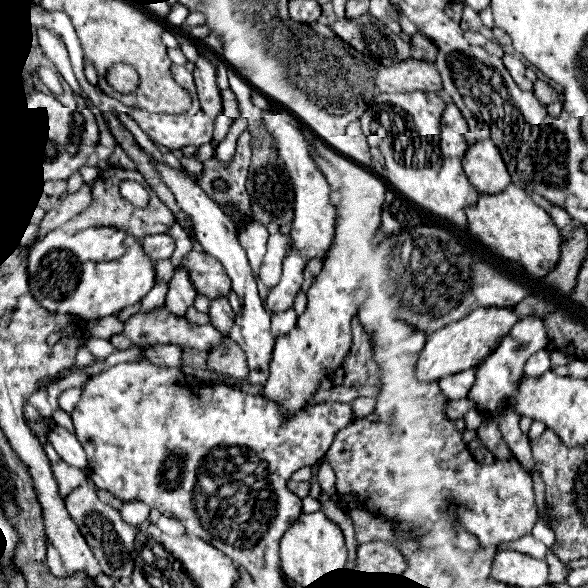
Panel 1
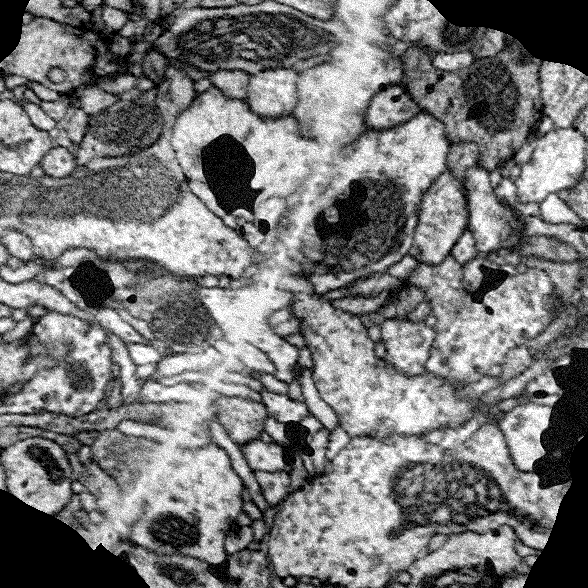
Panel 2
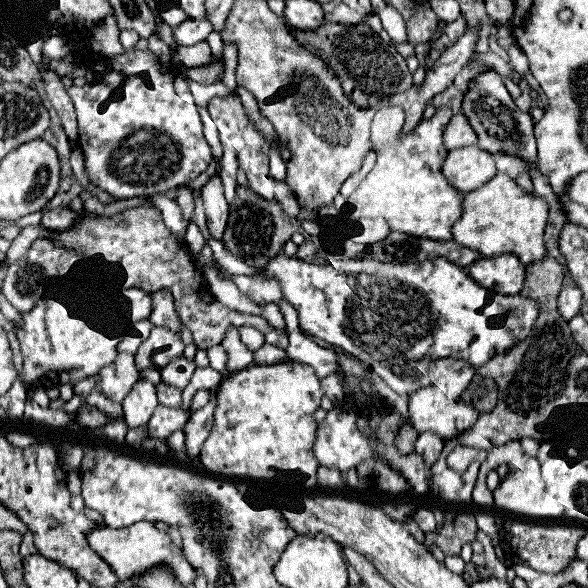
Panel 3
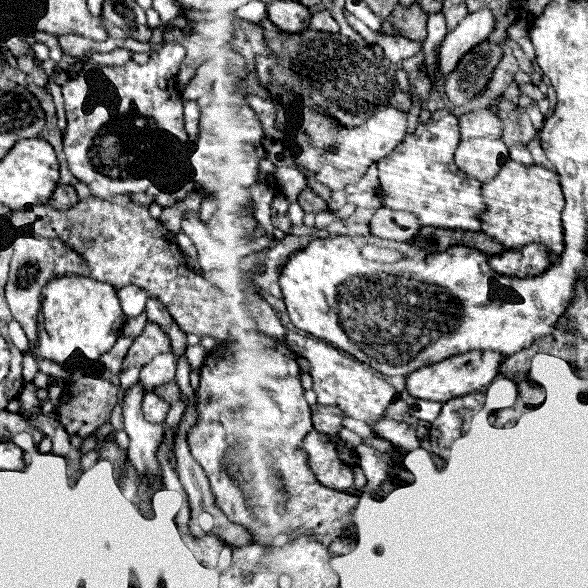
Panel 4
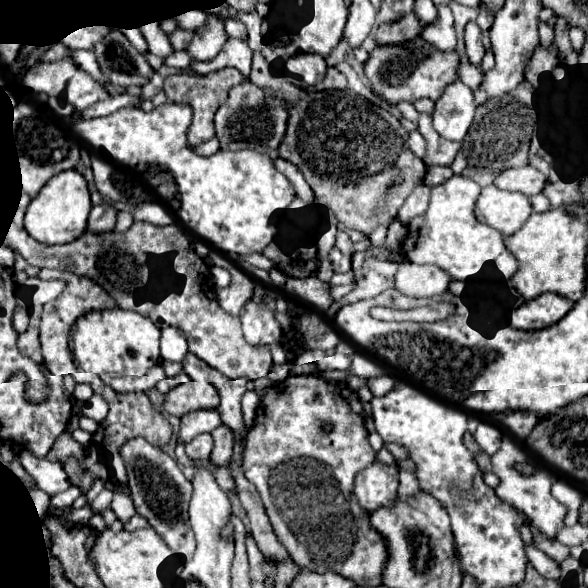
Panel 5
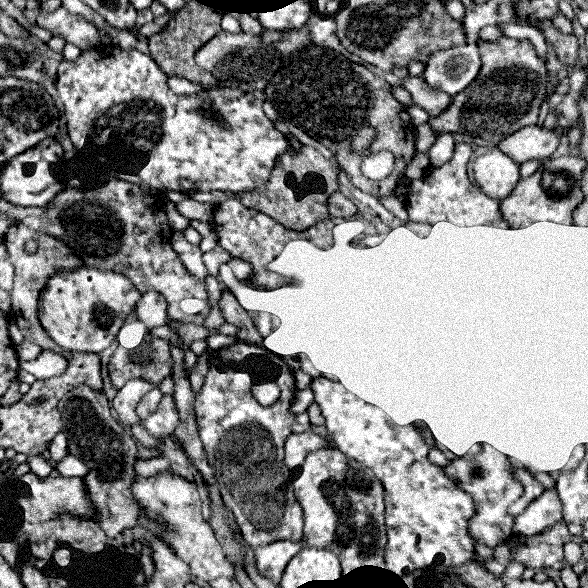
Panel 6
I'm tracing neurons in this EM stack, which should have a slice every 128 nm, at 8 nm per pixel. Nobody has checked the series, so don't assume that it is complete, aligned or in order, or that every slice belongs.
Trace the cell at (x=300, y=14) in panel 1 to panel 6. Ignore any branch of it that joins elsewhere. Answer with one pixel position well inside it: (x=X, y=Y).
(x=285, y=14)

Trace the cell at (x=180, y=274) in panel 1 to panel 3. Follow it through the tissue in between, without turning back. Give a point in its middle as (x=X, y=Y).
(x=138, y=409)

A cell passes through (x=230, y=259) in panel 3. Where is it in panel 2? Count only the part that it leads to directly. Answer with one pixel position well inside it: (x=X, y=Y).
(x=142, y=354)

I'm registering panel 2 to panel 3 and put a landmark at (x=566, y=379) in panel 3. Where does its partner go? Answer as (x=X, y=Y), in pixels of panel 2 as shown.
(x=506, y=78)

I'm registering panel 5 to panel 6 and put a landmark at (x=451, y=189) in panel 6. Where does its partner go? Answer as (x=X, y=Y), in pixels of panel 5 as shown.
(x=463, y=228)

